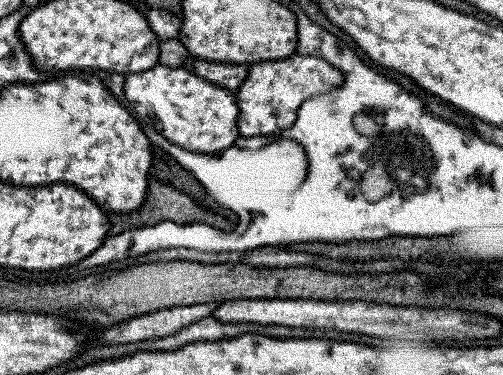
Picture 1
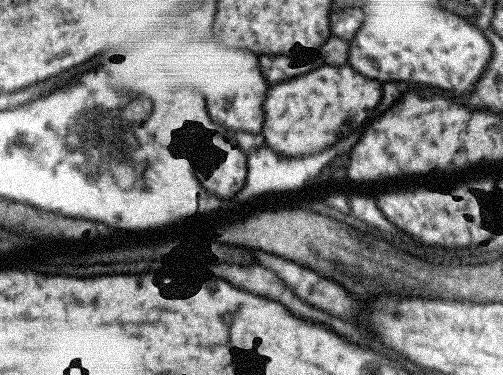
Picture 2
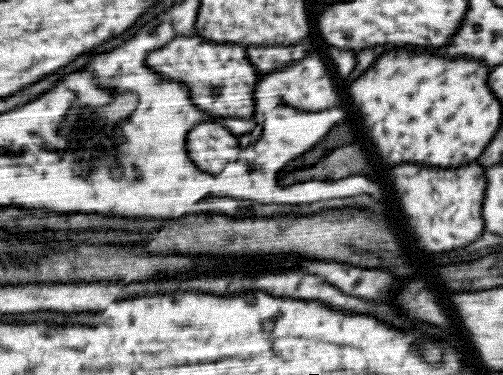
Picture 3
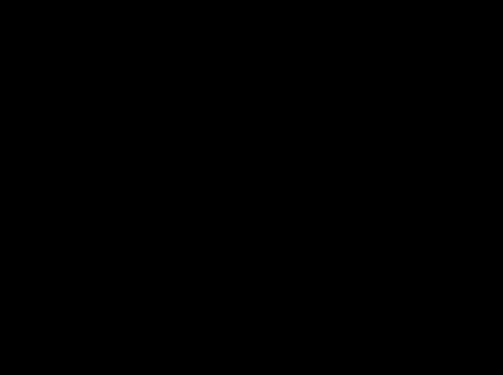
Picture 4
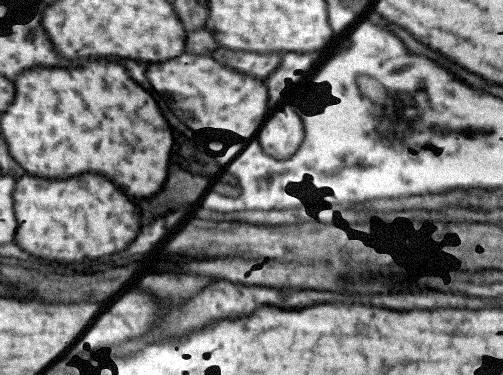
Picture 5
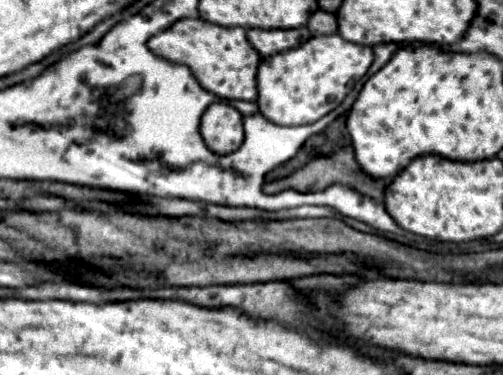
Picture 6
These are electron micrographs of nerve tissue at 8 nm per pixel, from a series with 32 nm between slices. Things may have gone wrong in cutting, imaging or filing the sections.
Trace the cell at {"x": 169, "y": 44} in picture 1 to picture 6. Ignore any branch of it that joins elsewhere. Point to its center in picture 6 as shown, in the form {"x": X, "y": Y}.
{"x": 321, "y": 23}

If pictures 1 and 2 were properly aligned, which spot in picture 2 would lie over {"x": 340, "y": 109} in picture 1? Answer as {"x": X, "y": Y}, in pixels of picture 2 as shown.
{"x": 165, "y": 96}

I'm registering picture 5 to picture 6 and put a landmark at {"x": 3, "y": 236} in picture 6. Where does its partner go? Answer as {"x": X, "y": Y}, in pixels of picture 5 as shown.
{"x": 502, "y": 247}

